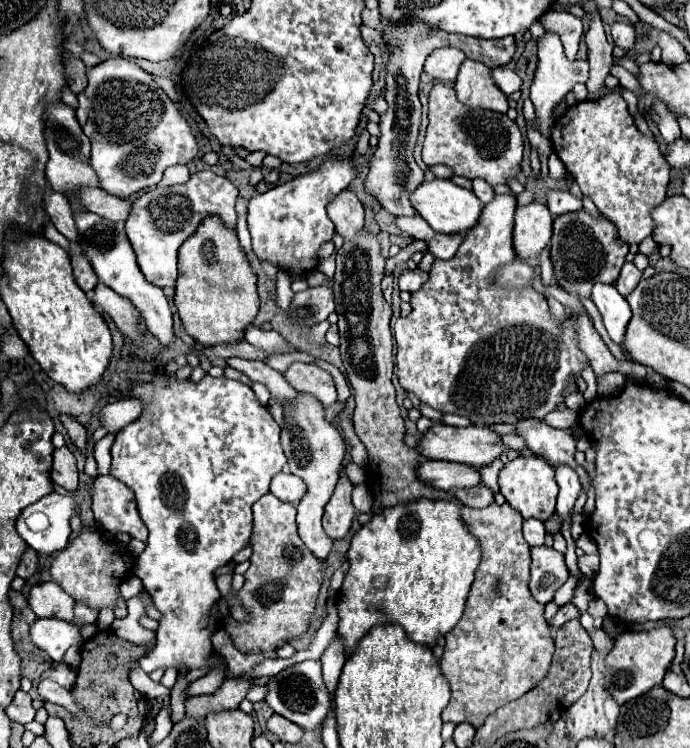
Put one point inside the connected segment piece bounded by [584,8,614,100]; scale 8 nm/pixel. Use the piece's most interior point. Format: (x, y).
(599, 49)

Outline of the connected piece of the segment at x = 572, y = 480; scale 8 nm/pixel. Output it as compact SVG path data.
M560 464L556 468L556 482L560 486L560 494L558 494L558 504L556 504L556 512L562 516L562 520L566 520L574 508L574 502L578 500L578 494L582 490L578 474L574 468L570 468L568 464Z

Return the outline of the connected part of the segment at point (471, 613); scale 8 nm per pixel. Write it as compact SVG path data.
M490 504L488 508L474 510L464 508L462 516L470 526L472 534L482 544L482 562L476 570L476 580L468 594L466 610L462 620L444 636L444 656L440 660L442 672L452 688L452 698L442 712L444 722L472 722L476 728L484 724L486 716L496 712L500 706L514 702L532 690L546 674L554 654L554 640L548 622L544 622L544 606L536 602L528 588L530 574L530 546L522 534L522 514L510 504Z

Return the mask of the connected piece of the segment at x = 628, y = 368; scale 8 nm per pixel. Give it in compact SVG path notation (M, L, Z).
M568 312L568 316L576 322L578 346L588 358L596 376L602 376L606 372L620 372L620 374L632 374L638 382L646 382L646 376L648 376L646 368L636 362L616 360L612 352L608 350L608 346L604 344L602 336L596 332L592 318L586 312Z

